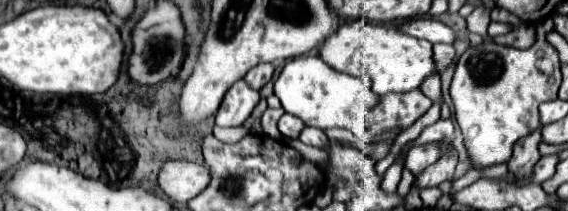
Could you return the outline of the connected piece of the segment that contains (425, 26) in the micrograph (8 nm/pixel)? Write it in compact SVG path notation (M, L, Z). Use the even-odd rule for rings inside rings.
M432 17L406 21L400 29L406 31L408 35L426 39L430 43L448 43L448 45L452 45L456 41L456 33L448 25L444 25L442 21L432 19Z

